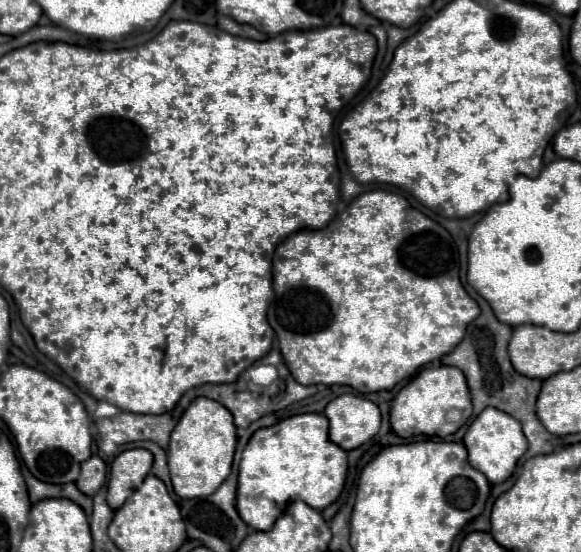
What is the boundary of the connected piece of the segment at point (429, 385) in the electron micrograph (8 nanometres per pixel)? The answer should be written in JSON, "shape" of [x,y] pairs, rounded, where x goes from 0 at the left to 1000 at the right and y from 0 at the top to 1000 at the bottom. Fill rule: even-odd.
{"shape":[[[735,665],[725,668],[676,723],[673,730],[673,777],[687,792],[735,788],[769,792],[783,784],[811,755],[811,716],[800,679],[787,665]],[[776,745],[790,745],[790,755],[776,755]]]}

